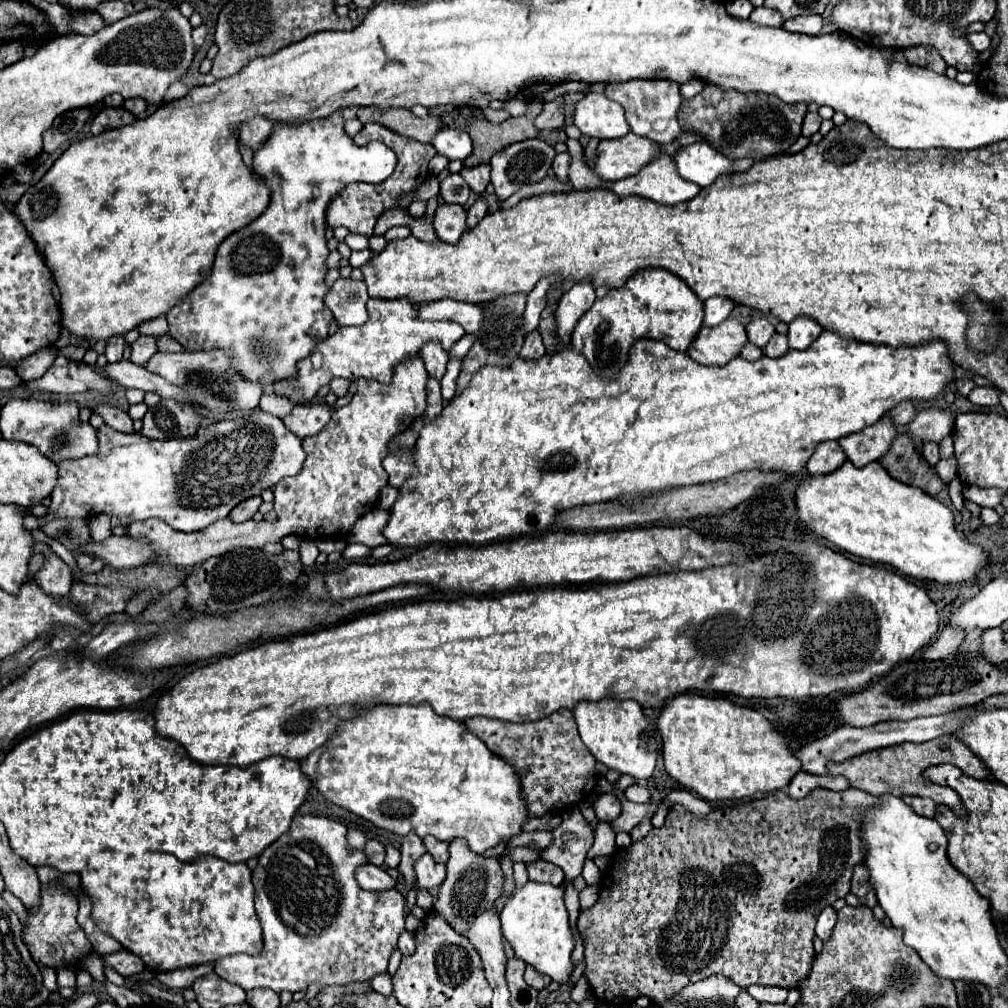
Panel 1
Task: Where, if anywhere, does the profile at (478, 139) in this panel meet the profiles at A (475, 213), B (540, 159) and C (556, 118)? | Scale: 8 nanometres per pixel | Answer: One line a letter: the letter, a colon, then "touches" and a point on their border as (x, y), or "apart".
A: apart
B: touches (510, 145)
C: touches (536, 117)

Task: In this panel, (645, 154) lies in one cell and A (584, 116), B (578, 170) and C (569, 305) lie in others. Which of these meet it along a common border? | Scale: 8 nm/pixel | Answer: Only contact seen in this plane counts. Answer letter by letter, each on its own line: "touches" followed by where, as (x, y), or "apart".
A: touches (615, 138)
B: touches (597, 175)
C: apart

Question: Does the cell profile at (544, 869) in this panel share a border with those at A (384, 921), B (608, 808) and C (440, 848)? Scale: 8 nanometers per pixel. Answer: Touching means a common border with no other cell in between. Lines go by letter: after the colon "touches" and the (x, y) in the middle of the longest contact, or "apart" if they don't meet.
A: apart
B: apart
C: apart

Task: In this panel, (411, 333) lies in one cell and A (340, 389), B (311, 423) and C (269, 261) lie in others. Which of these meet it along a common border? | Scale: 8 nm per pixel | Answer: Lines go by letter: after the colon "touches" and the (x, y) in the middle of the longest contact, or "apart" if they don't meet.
A: touches (339, 377)
B: touches (303, 403)
C: touches (298, 362)

